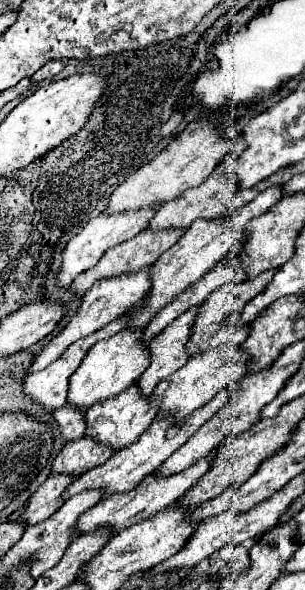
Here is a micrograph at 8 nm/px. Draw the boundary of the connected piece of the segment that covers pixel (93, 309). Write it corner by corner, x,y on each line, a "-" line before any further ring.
148,267
138,271
138,273
132,273
132,275
118,275
118,277
112,277
112,279
102,279
98,281
96,285
92,285
92,289
82,297
82,303
76,311
76,315
66,323
66,327
40,351
40,355
34,357
30,369
26,371
26,375
30,373
36,373
36,371
42,371
46,369
50,363
54,363
74,341
90,335
90,333
96,333
98,329
102,329
104,325
112,323
114,319
118,319
122,313
124,313
124,307
128,307
128,303
138,303
140,299
144,299
144,291
148,291
150,287
150,279
148,279

